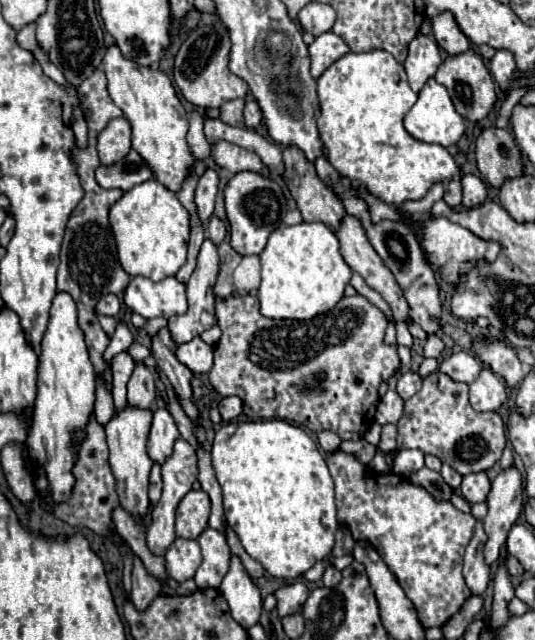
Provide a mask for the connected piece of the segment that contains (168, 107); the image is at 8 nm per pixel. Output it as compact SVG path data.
M109 47L103 57L103 71L109 83L109 95L113 103L123 111L123 117L131 123L133 129L133 149L145 159L155 179L163 183L169 191L181 191L185 179L195 171L195 157L187 143L189 117L183 109L169 77L161 71L149 67L139 67L137 63L125 59L117 47Z

